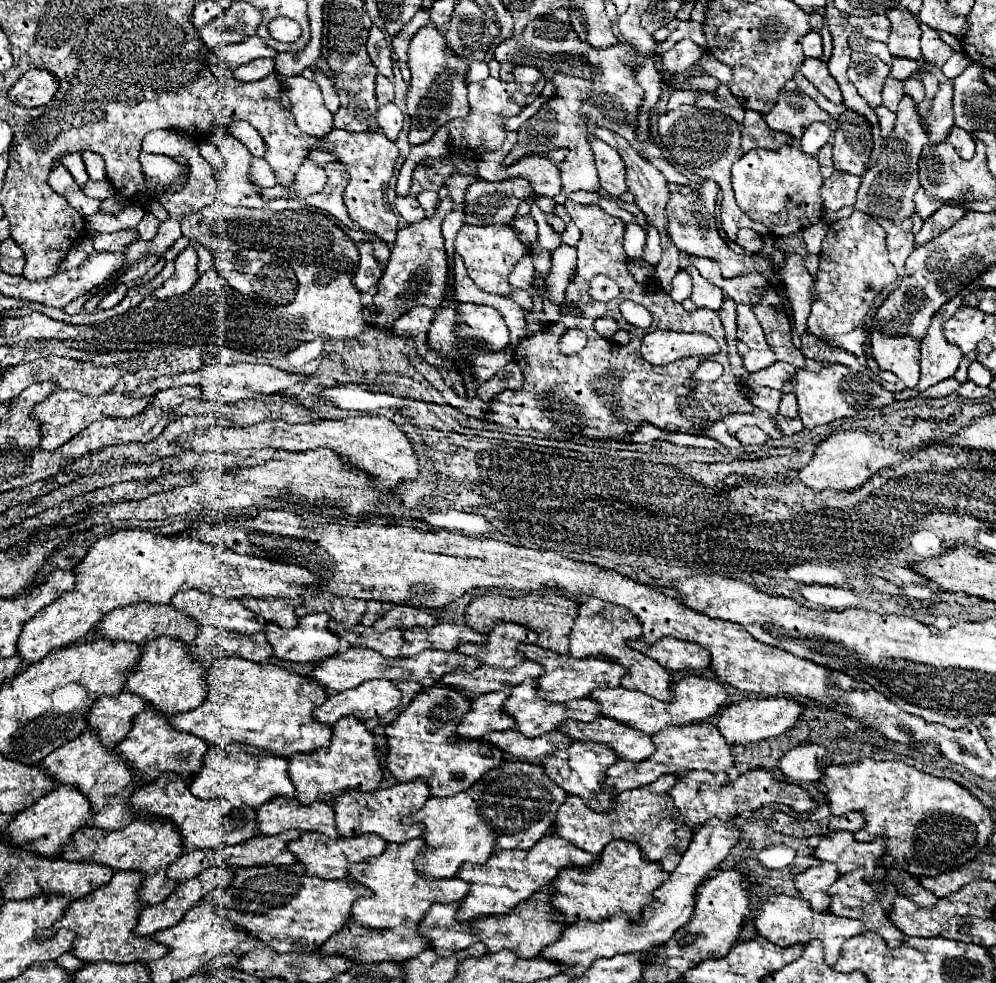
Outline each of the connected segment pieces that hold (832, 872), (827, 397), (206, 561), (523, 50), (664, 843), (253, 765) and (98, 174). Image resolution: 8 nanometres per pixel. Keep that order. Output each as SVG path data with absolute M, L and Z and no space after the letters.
M820 862L818 866L812 866L796 876L796 888L800 890L800 896L812 904L816 912L822 912L828 910L828 904L832 902L832 898L828 896L828 888L834 884L838 876L840 874L836 864Z
M826 364L818 372L796 370L796 396L798 396L798 416L804 428L812 430L814 426L828 424L838 418L854 416L864 408L882 408L894 400L894 394L888 392L878 382L870 380L868 376L850 370L844 364Z
M122 530L90 544L86 556L74 568L74 574L76 588L64 592L60 600L42 608L28 624L24 624L16 644L18 656L24 662L34 664L52 648L76 642L98 626L104 614L140 600L168 604L176 592L190 588L222 598L296 598L308 594L308 586L318 584L318 578L312 572L296 564L242 556L230 548L206 544L190 536L156 536L146 530Z
M540 16L536 20L532 20L526 28L524 28L524 34L522 36L512 36L508 40L504 40L496 52L494 52L494 58L502 62L502 68L500 63L495 59L492 59L489 65L489 75L494 78L502 78L506 76L506 70L512 66L512 64L528 64L528 66L536 66L544 78L548 82L552 82L556 86L556 94L552 98L548 98L542 108L530 118L524 122L524 126L518 130L518 144L514 146L514 150L506 156L504 160L504 166L509 166L526 156L526 154L540 154L540 152L548 152L552 148L576 148L579 146L585 147L585 150L576 152L576 156L572 154L572 166L566 166L562 170L562 192L554 198L558 204L562 200L566 200L568 194L576 192L576 190L588 190L588 192L596 192L600 182L598 182L598 172L594 168L594 157L589 144L589 138L594 136L587 129L587 122L594 122L599 127L608 128L624 134L624 138L642 154L646 156L642 150L642 146L634 140L634 128L636 128L636 112L642 104L642 88L634 82L634 66L636 66L636 58L634 58L634 52L628 44L624 42L618 42L614 46L608 46L608 48L592 48L590 44L586 44L584 40L580 40L576 36L576 32L572 32L572 26L570 24L552 24L552 18L550 16Z
M662 774L656 782L646 784L644 788L622 792L616 800L616 808L608 812L596 812L592 808L586 808L584 800L570 794L556 814L554 832L564 840L596 856L612 840L636 842L642 848L644 858L656 862L666 858L668 854L684 854L688 850L688 844L692 842L694 832L688 832L684 824L676 824L676 820L672 820L672 816L676 816L676 808L672 808L672 800L668 798L668 788L674 784L676 778L672 774Z
M232 744L228 748L210 748L204 758L204 768L192 780L190 792L198 798L226 798L230 802L246 802L254 808L268 802L274 796L294 798L296 790L288 776L290 758L276 756L274 752L260 752L258 756L244 750L244 744Z
M82 152L82 160L86 164L86 170L88 170L88 176L92 180L104 180L106 178L106 172L104 172L104 160L100 154L94 154L94 152Z

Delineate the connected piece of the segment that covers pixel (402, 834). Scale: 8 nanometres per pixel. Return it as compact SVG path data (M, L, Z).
M412 780L404 784L394 784L386 790L372 790L372 792L362 792L362 790L352 790L336 796L334 800L334 812L336 812L336 828L340 836L354 836L354 834L368 834L374 832L382 836L386 842L404 842L420 836L422 824L404 824L400 818L414 814L418 808L424 806L426 798L430 796L428 786L424 780Z

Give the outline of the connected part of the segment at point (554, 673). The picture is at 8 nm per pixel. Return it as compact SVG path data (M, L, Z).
M518 644L518 650L526 654L528 660L540 662L546 672L538 678L538 696L550 702L570 702L570 700L580 700L586 698L588 692L592 692L594 688L616 688L620 686L620 680L628 674L628 670L622 664L604 660L604 658L594 658L594 656L586 656L584 660L576 660L574 656L566 654L560 656L556 652L550 652L546 648L540 648L538 644Z

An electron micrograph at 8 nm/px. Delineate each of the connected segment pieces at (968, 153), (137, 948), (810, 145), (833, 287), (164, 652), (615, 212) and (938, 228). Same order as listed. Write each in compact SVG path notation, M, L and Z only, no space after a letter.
M952 128L952 132L948 134L948 142L952 142L952 146L956 148L956 152L964 158L964 160L970 160L974 156L974 138L972 134L968 134L966 130L962 128Z
M116 872L114 878L90 892L88 896L72 902L68 906L68 910L64 912L64 916L46 932L40 932L42 936L52 936L56 934L56 930L60 928L68 928L72 932L76 932L76 940L74 940L74 954L78 958L82 958L84 962L118 962L118 964L126 964L126 962L136 962L136 960L144 960L144 962L152 962L158 960L162 956L168 954L168 946L158 944L154 936L138 936L134 934L134 928L138 924L138 914L144 908L140 904L140 896L136 896L136 892L140 892L140 880L144 876L140 872Z
M816 122L816 124L810 124L804 132L804 136L800 138L800 144L802 144L802 150L810 156L816 156L818 150L830 142L832 138L832 128L824 122Z
M858 210L850 218L842 218L830 224L828 234L822 240L820 268L814 284L816 300L808 318L808 330L814 336L828 338L834 334L852 332L862 324L882 288L896 282L898 274L888 260L884 238L884 228L880 228L880 224L872 220L872 216Z
M162 636L144 644L140 664L134 672L130 672L126 690L142 696L154 708L160 708L162 712L172 716L198 708L204 702L204 696L208 696L208 688L204 688L204 672L208 672L208 666L188 656L188 644L180 644L180 640Z
M596 192L596 196L598 196L598 204L600 204L600 208L602 208L604 212L608 212L608 214L612 214L612 216L618 216L618 218L622 218L624 222L636 222L636 216L630 214L630 212L626 212L624 208L620 208L614 200L602 198L598 192Z
M944 204L940 210L936 210L928 220L924 220L922 230L916 236L916 244L926 244L932 238L936 238L938 234L942 234L944 230L948 230L952 224L956 224L962 216L966 214L966 210L962 206L952 206L952 204Z

